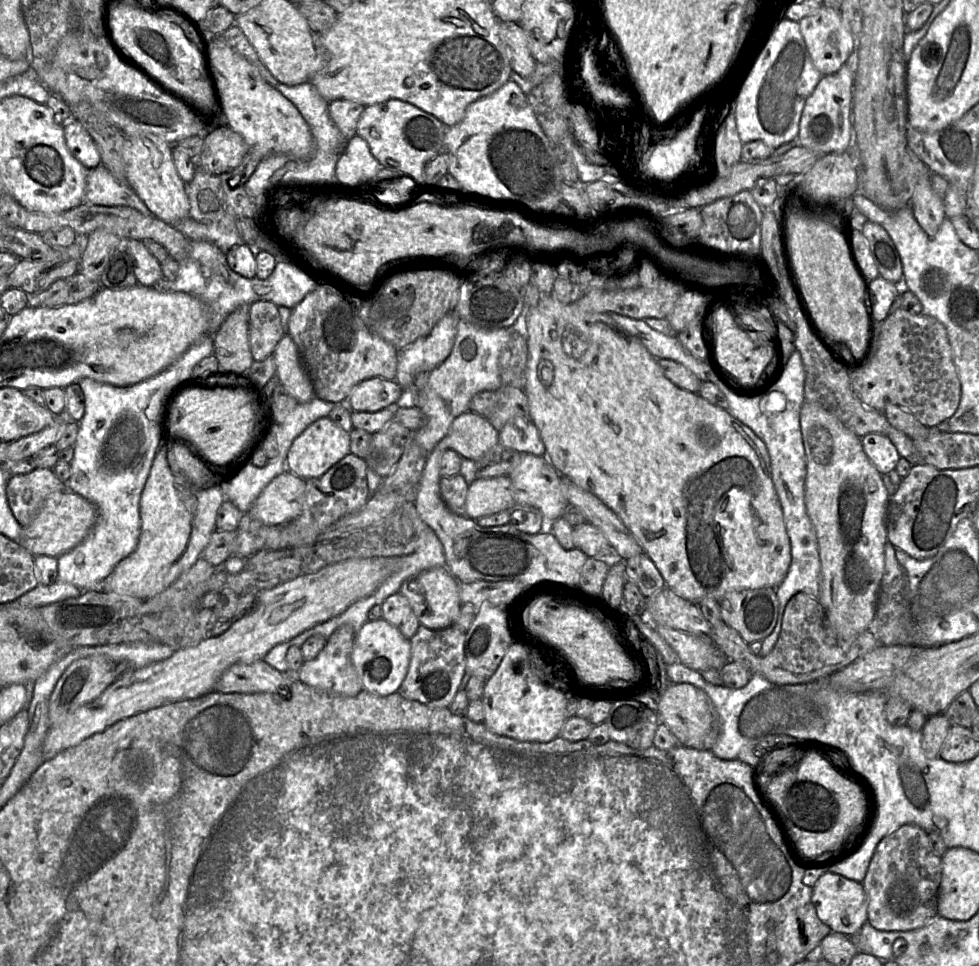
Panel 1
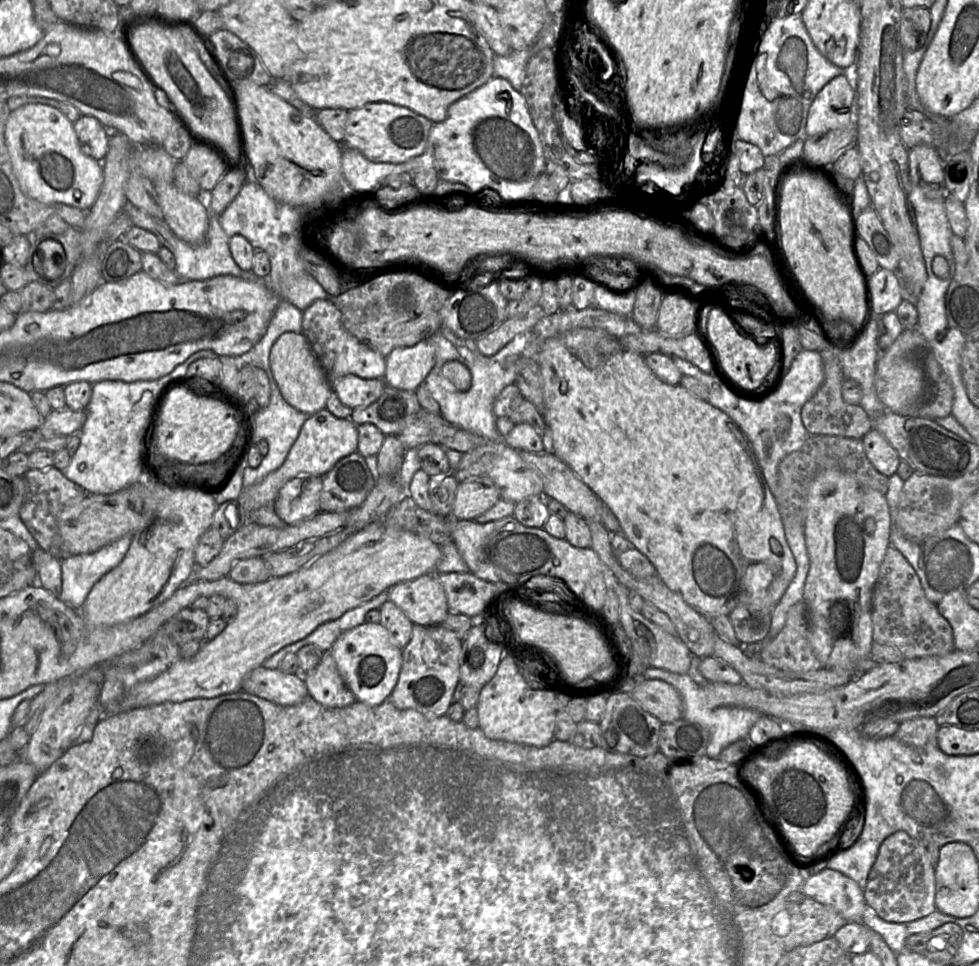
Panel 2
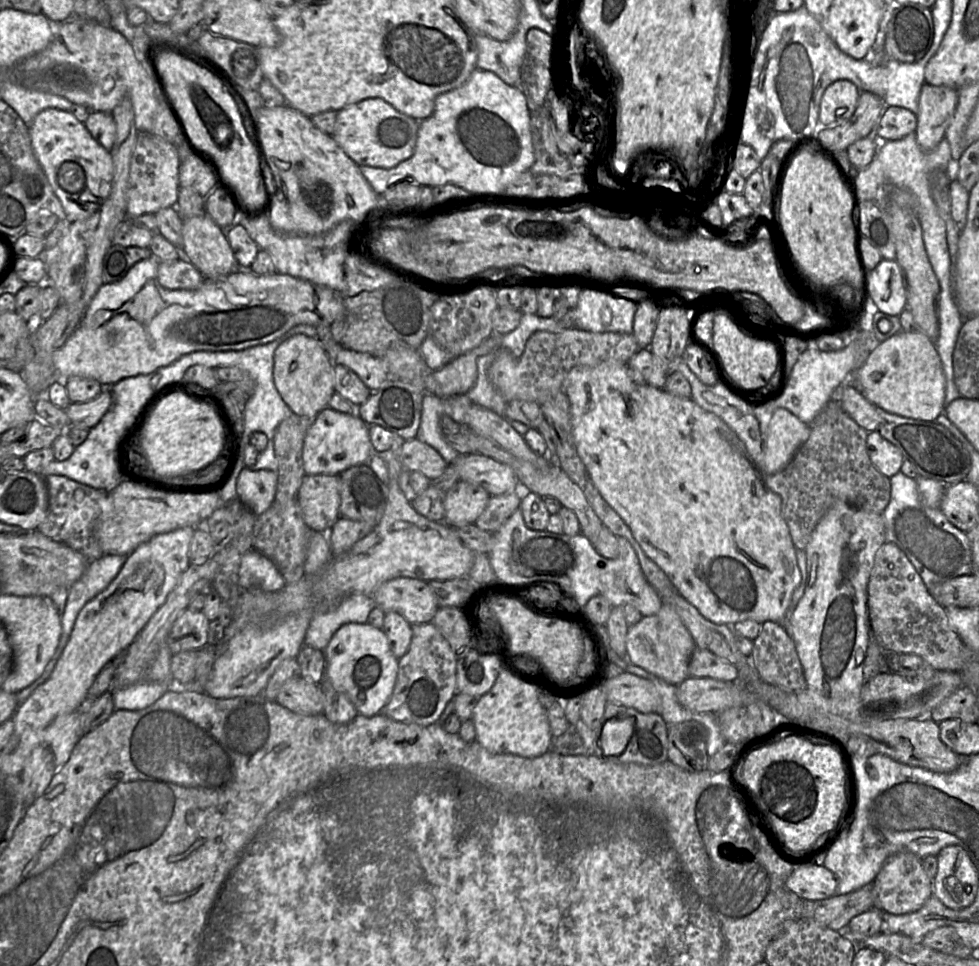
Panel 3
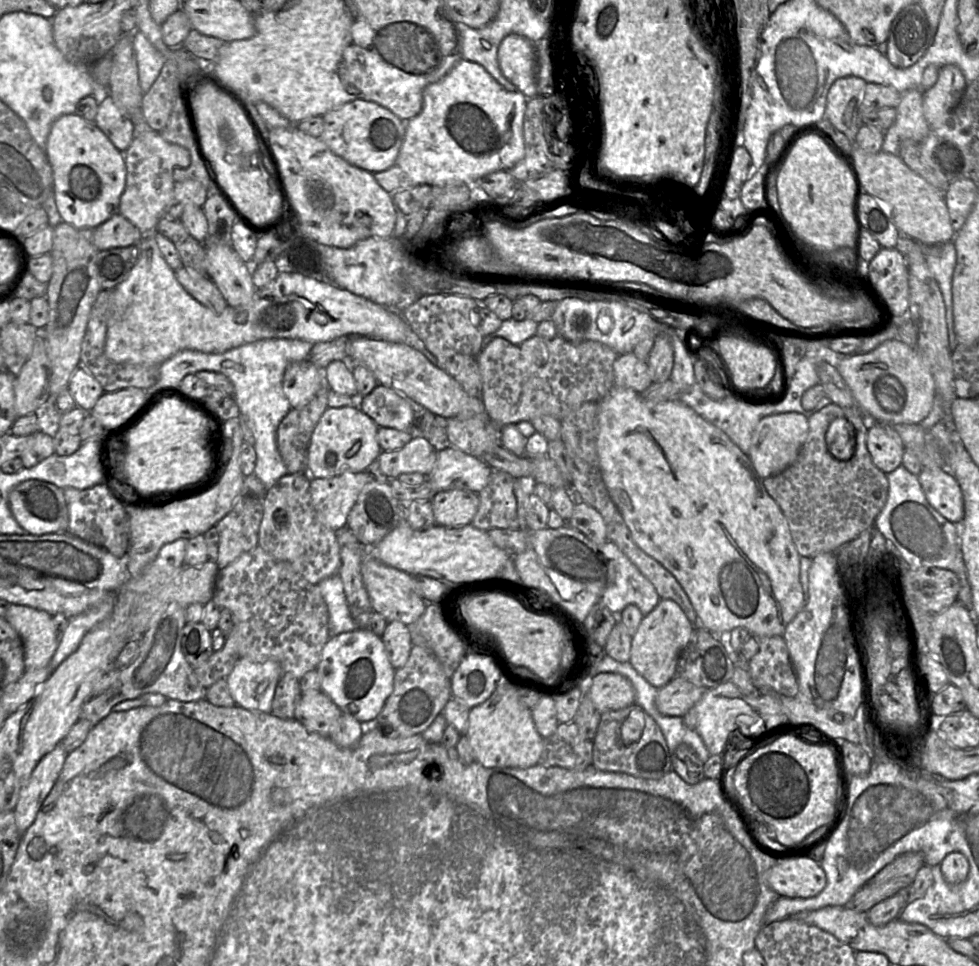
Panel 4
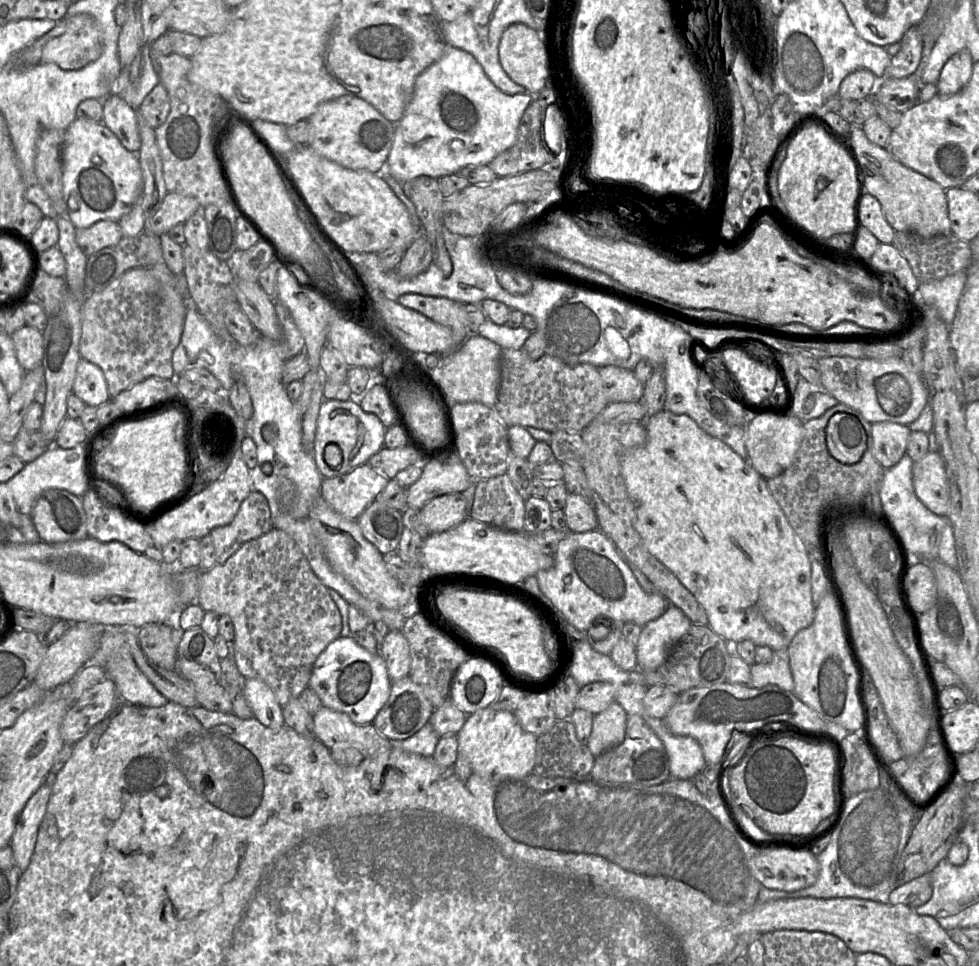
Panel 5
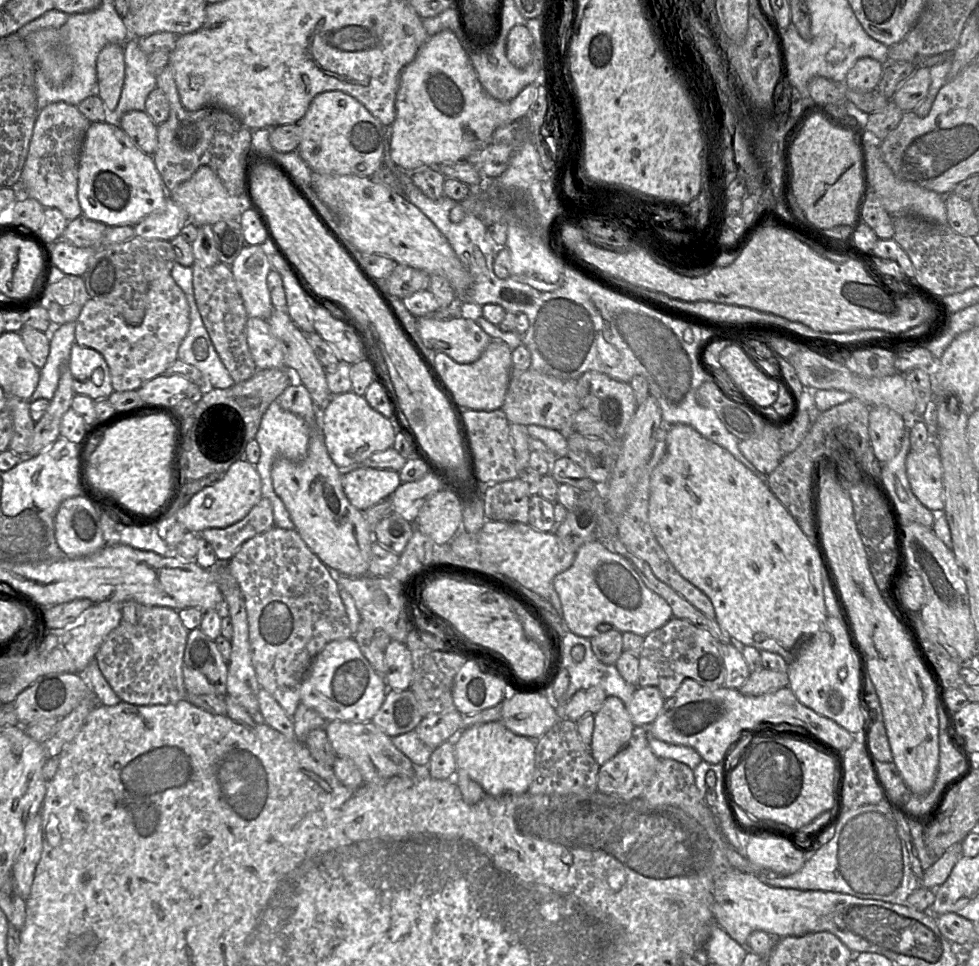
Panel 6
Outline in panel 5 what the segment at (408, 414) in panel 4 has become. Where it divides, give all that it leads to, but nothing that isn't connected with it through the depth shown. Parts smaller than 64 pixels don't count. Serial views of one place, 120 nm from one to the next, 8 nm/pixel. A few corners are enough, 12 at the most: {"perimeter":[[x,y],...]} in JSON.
{"perimeter":[[373,380],[358,402],[386,429],[396,424],[392,400]]}

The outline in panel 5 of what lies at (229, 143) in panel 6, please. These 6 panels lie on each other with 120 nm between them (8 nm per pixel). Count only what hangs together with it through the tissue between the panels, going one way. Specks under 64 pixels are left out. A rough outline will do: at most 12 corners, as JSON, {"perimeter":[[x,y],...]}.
{"perimeter":[[150,58],[170,100],[155,129],[168,192],[202,207],[236,193],[221,153],[242,120],[190,82],[192,61]]}

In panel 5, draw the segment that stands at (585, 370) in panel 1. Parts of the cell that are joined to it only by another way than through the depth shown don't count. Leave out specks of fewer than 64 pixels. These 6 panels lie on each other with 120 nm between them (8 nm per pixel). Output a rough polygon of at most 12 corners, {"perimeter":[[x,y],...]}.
{"perimeter":[[687,415],[621,474],[648,551],[725,641],[787,649],[811,561],[764,479]]}

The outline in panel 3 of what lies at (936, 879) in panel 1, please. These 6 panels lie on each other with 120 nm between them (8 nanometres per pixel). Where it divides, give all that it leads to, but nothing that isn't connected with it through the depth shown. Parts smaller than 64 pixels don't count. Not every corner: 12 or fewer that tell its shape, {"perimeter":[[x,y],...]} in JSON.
{"perimeter":[[910,852],[890,856],[872,883],[873,908],[917,911],[932,878]]}

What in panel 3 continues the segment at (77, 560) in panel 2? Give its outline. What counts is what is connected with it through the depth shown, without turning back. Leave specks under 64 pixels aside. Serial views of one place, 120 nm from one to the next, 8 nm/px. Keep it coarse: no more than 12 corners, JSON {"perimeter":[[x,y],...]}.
{"perimeter":[[128,555],[91,560],[69,587],[62,634],[43,674],[53,672],[82,608],[116,578]]}

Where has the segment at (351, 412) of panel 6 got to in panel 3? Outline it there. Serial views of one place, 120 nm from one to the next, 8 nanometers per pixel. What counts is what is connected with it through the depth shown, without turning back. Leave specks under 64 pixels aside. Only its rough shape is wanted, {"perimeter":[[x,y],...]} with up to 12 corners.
{"perimeter":[[327,406],[307,430],[306,475],[339,475],[373,452],[369,425]]}

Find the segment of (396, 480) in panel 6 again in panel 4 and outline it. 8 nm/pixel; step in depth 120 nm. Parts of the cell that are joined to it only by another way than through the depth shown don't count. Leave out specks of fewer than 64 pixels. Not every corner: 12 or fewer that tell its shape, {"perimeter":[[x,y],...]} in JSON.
{"perimeter":[[369,471],[311,478],[312,504],[334,531],[363,487],[376,478]]}

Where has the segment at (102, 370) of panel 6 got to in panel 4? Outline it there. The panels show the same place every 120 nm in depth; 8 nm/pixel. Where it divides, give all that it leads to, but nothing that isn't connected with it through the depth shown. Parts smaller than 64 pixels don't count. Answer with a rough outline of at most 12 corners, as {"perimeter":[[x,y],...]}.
{"perimeter":[[82,366],[72,374],[68,390],[77,406],[92,410],[105,392]]}

